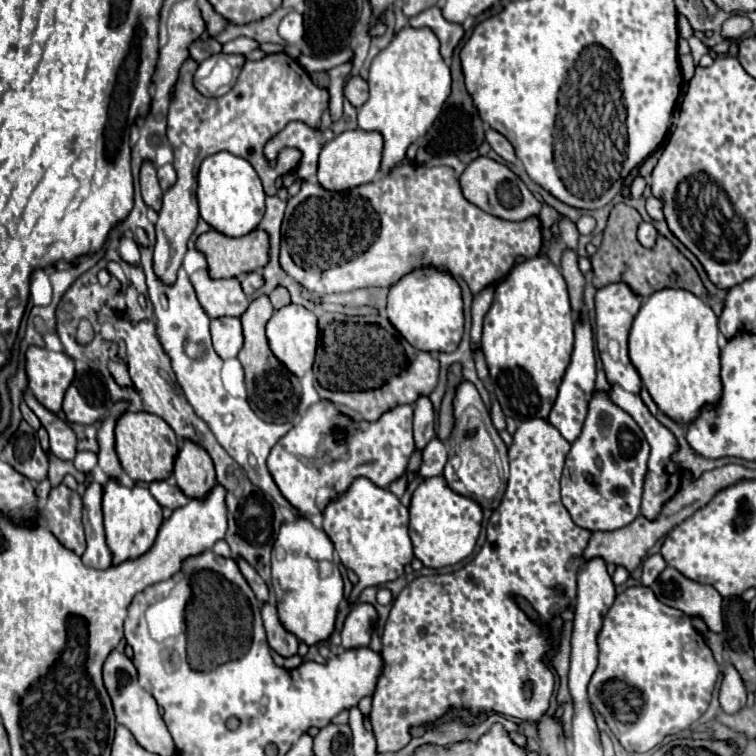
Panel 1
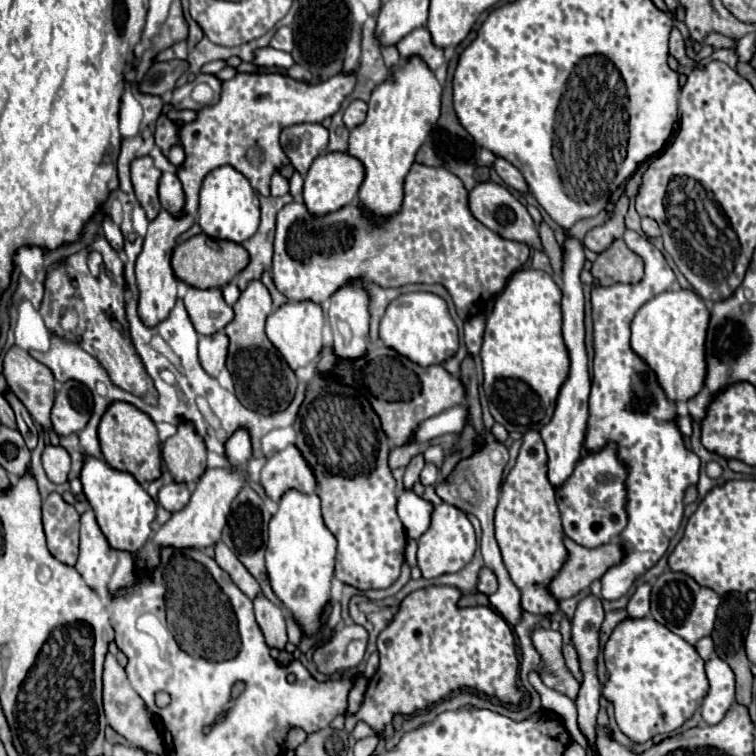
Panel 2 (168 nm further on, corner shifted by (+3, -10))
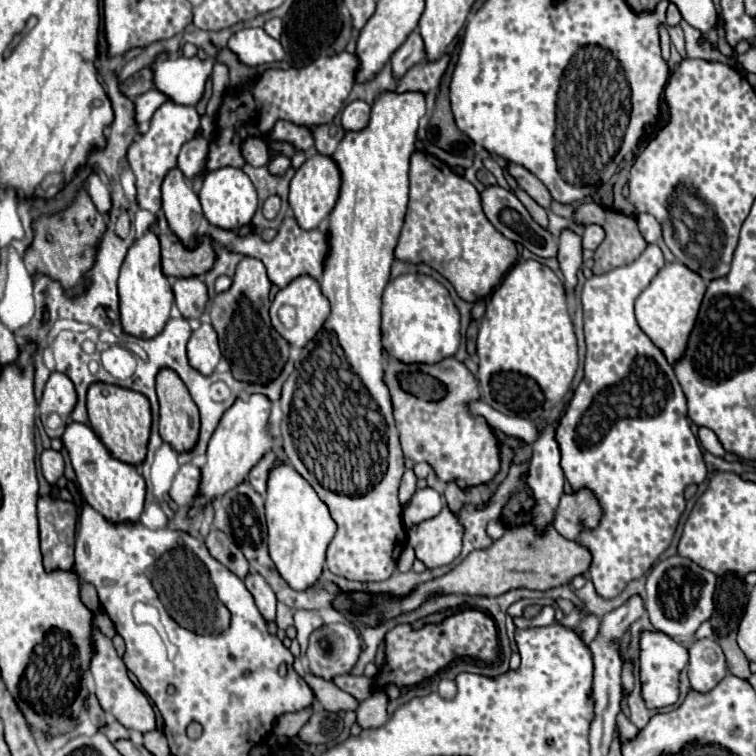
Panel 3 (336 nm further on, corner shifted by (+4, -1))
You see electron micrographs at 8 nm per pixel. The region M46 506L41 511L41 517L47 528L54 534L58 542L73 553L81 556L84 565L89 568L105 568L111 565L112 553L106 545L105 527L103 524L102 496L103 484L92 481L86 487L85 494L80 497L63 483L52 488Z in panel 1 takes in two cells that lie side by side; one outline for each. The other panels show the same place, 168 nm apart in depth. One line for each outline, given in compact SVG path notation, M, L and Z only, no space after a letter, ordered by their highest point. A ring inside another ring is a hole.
M92 481L83 496L83 527L87 548L81 560L84 565L95 569L109 567L112 559L103 524L103 494L103 484Z
M63 483L52 488L41 517L65 548L82 556L87 543L83 527L83 497Z

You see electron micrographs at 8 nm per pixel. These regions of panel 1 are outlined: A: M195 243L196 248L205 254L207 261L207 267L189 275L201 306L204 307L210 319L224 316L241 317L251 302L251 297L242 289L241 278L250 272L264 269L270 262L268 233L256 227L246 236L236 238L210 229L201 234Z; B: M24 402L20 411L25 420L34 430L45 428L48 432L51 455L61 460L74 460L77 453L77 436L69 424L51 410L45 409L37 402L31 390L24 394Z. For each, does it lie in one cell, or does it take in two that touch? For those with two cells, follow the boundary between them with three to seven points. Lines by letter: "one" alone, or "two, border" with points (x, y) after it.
A: two, border (207, 267), (212, 277), (226, 278), (232, 276), (240, 279)
B: two, border (23, 402), (31, 409), (43, 426)

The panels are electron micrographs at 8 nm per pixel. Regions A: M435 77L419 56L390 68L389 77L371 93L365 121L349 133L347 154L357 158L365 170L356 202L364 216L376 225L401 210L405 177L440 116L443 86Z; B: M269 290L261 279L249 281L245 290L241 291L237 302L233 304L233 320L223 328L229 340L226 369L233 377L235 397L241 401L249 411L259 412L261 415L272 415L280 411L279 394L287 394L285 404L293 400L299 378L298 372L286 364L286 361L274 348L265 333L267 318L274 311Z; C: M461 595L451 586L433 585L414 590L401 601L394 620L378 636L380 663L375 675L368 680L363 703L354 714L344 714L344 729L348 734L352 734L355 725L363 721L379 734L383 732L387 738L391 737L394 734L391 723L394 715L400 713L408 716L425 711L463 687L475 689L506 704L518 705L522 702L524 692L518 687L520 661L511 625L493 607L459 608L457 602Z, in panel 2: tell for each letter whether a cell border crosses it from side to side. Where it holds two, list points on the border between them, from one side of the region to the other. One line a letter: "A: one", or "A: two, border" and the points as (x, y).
A: one
B: one
C: one

